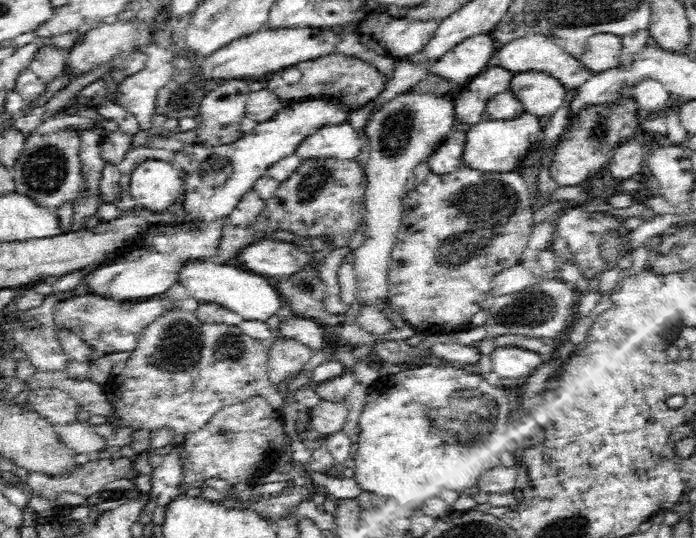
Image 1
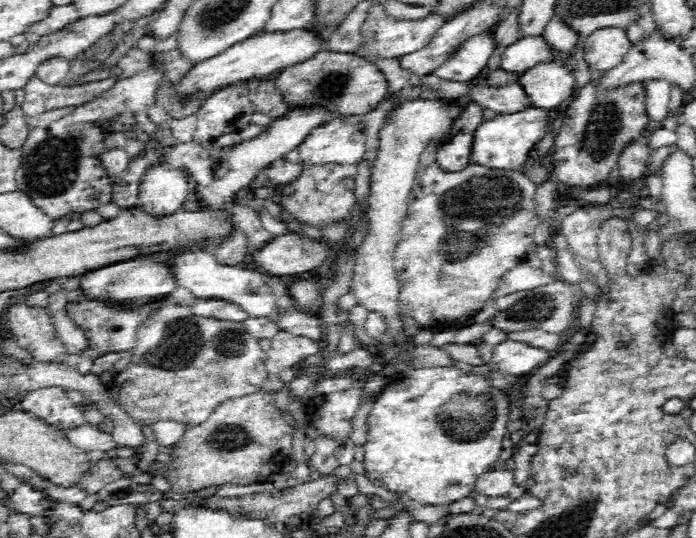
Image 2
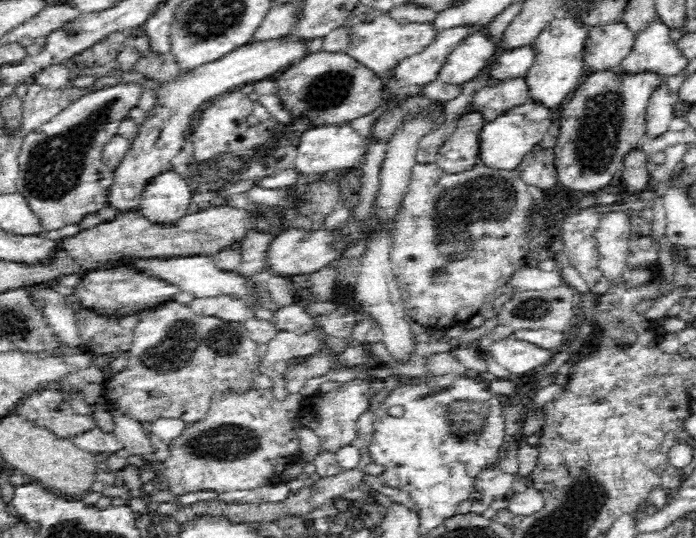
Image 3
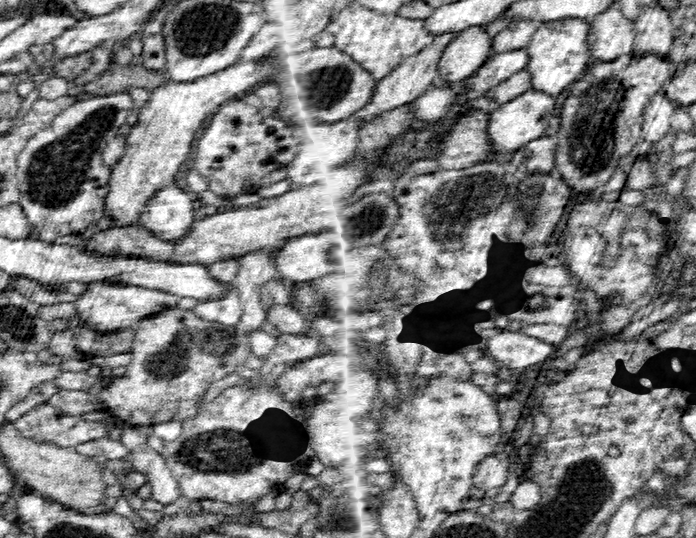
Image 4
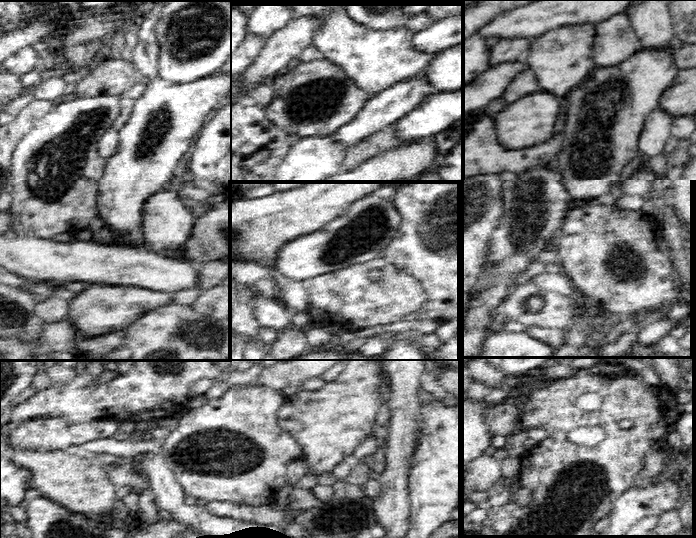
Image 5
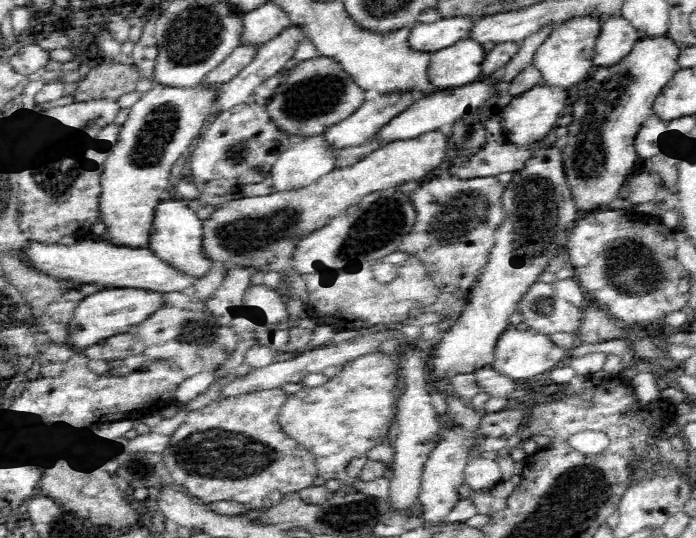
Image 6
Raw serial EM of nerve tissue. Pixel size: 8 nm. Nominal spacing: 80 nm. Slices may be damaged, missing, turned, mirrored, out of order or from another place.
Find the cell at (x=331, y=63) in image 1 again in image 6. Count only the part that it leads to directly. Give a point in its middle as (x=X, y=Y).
(x=313, y=96)

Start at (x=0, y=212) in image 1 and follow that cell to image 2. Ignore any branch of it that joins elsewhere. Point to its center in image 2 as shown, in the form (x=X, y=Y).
(x=12, y=212)

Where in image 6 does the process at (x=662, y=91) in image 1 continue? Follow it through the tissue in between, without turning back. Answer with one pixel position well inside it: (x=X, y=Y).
(x=651, y=139)

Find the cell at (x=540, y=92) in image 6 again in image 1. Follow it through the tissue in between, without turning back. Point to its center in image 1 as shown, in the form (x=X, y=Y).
(x=493, y=146)

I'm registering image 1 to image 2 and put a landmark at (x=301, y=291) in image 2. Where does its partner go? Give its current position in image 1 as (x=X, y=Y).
(x=297, y=294)

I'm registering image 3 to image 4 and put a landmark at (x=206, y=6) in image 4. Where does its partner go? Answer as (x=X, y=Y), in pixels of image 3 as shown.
(x=205, y=1)

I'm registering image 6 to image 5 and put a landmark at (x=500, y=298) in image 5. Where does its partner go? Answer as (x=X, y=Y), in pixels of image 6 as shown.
(x=506, y=301)

